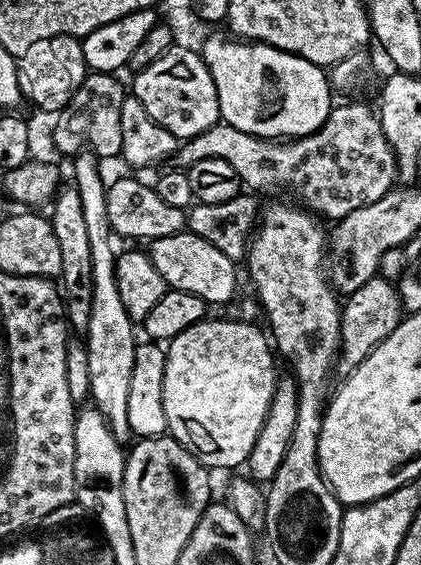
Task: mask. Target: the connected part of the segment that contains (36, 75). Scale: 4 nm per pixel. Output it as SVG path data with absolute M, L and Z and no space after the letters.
M67 35L39 39L39 43L34 43L28 51L23 51L21 57L16 58L16 63L22 98L46 109L47 112L53 113L52 115L60 114L64 110L87 75L80 40Z

